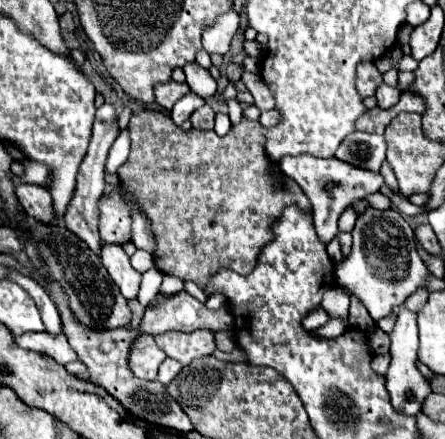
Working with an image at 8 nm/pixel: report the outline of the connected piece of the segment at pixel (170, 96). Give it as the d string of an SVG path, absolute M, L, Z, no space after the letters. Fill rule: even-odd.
M166 81L154 87L154 95L156 95L156 103L160 103L162 107L166 107L168 111L174 107L174 103L184 97L190 91L190 87L186 83L176 83L176 81Z

